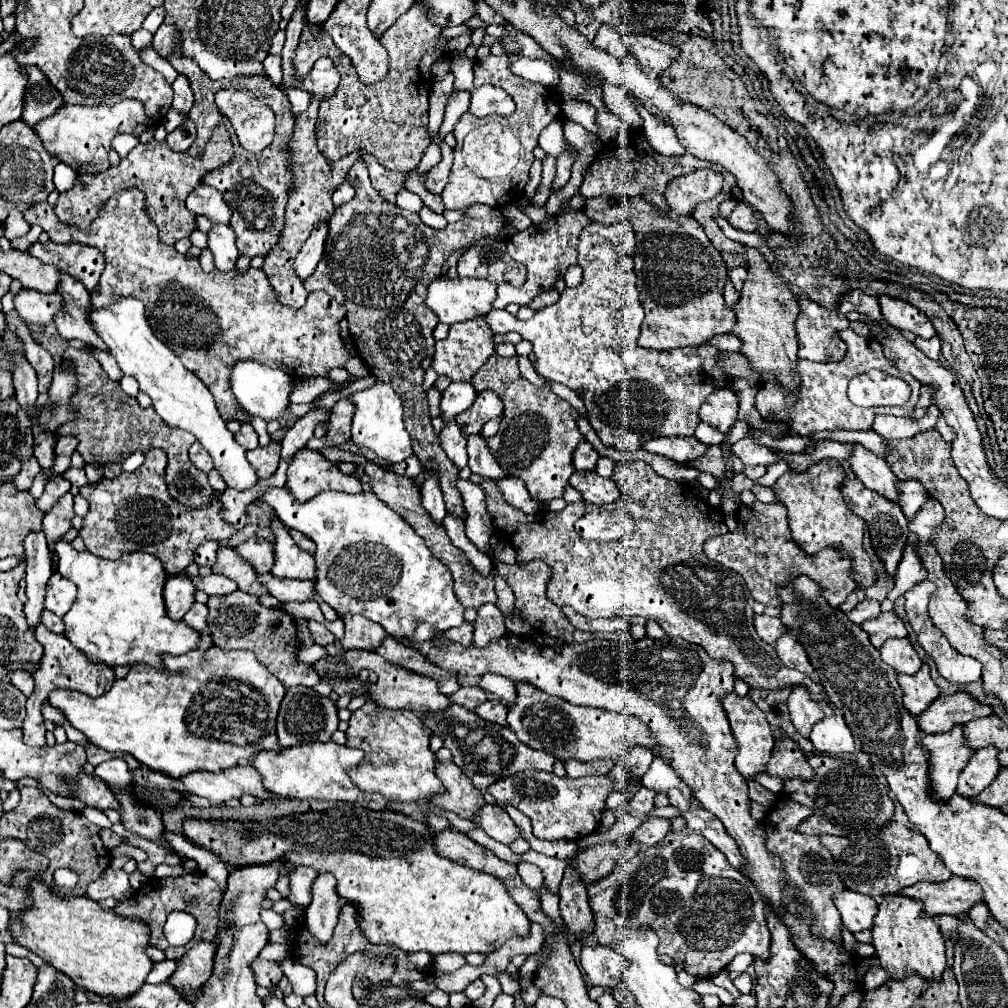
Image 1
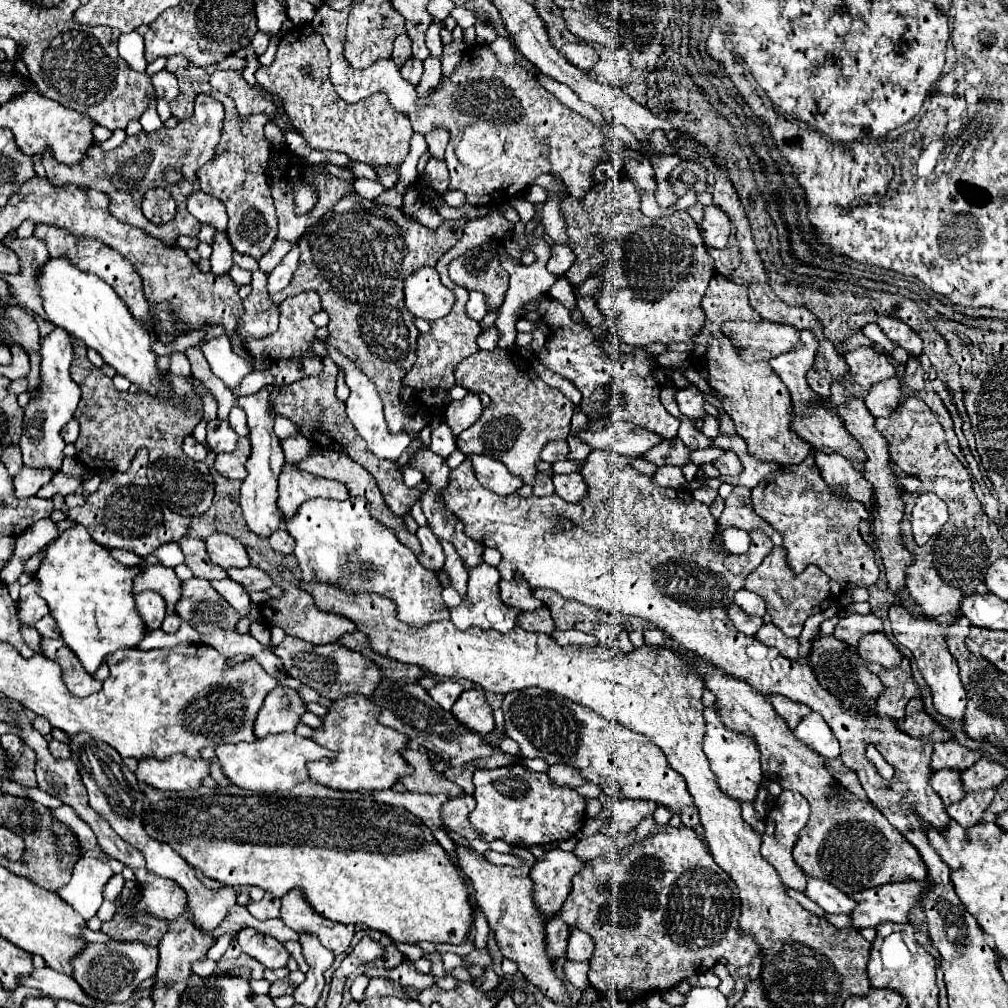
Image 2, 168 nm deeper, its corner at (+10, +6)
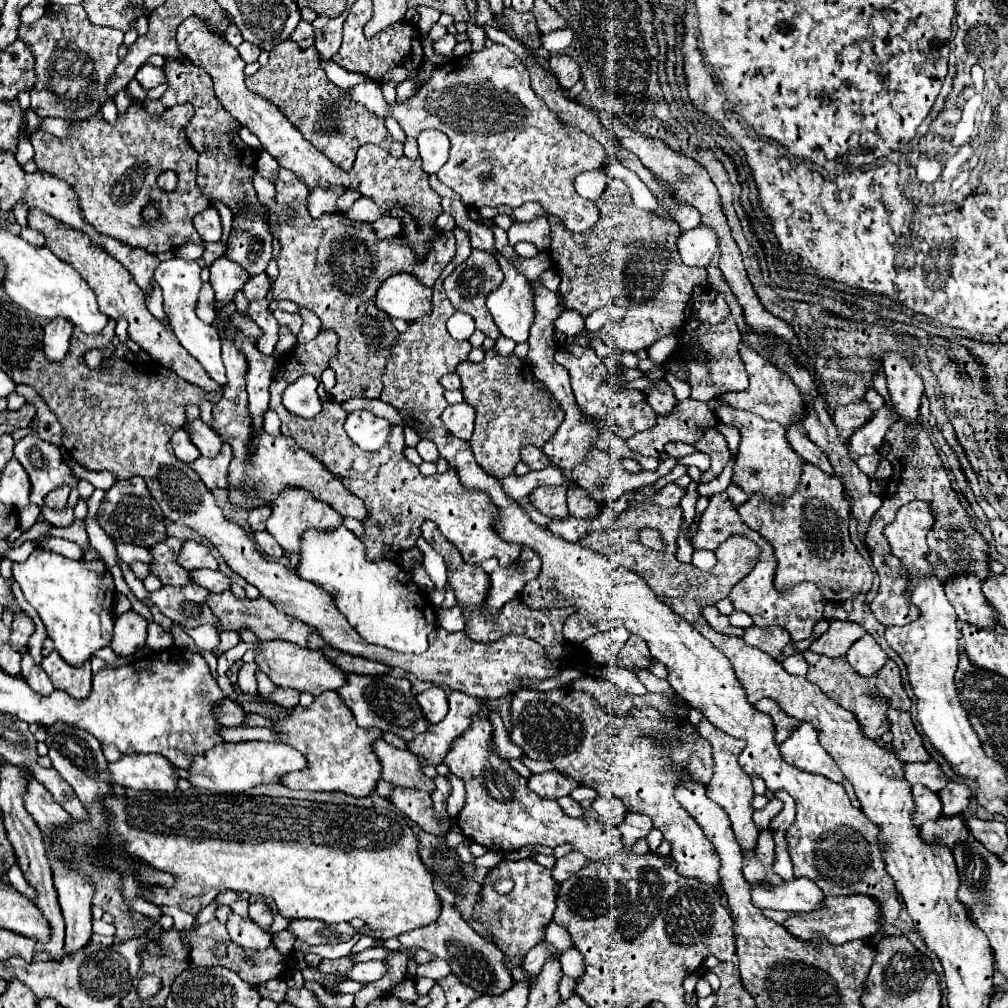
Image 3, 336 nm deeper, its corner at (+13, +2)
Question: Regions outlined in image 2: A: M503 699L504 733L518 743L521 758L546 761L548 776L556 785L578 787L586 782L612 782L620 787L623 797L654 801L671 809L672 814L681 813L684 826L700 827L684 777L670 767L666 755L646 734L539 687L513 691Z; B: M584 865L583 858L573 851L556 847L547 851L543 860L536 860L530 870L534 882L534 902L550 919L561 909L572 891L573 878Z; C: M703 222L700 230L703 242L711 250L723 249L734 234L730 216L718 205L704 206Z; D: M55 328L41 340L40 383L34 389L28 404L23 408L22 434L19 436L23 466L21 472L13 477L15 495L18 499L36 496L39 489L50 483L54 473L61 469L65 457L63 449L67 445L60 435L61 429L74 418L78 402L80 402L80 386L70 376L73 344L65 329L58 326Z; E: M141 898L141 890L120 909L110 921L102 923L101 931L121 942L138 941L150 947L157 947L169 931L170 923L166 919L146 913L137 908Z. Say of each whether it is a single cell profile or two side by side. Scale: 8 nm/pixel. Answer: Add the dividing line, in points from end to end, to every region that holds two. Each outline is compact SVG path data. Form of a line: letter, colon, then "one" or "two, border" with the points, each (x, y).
A: two, border (549, 766), (554, 763), (570, 764), (587, 781)
B: one
C: one
D: two, border (23, 466), (49, 467), (56, 471)
E: one

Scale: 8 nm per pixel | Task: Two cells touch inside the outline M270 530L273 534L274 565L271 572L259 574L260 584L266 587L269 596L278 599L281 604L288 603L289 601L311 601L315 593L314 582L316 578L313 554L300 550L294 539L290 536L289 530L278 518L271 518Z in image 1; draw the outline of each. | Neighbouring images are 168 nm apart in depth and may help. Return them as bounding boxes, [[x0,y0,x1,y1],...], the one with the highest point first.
[[270,518,315,580],[259,572,315,604]]

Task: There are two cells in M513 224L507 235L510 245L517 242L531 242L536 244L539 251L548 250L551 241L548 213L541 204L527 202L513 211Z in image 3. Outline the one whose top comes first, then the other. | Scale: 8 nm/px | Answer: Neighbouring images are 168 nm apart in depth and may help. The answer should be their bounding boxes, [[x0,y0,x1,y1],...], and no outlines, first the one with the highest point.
[[513,202,548,223],[506,216,551,251]]

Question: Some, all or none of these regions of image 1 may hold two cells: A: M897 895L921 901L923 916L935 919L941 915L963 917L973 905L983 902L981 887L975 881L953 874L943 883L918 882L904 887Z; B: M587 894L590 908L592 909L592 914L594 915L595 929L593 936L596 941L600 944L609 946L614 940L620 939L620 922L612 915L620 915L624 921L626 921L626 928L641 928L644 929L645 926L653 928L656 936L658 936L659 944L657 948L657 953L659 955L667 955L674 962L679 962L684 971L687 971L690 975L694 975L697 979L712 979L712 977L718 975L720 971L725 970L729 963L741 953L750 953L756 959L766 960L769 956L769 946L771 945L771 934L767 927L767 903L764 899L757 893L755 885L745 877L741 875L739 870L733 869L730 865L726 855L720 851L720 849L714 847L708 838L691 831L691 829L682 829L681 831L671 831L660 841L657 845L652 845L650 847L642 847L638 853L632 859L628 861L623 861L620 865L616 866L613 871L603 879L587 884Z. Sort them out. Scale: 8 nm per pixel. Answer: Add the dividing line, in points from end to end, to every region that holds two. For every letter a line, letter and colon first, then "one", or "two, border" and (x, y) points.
A: one
B: one

